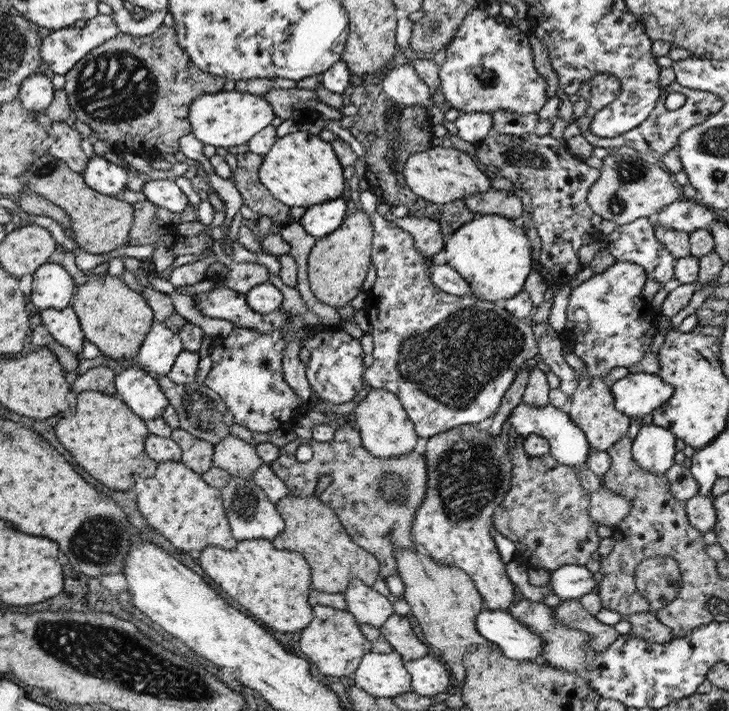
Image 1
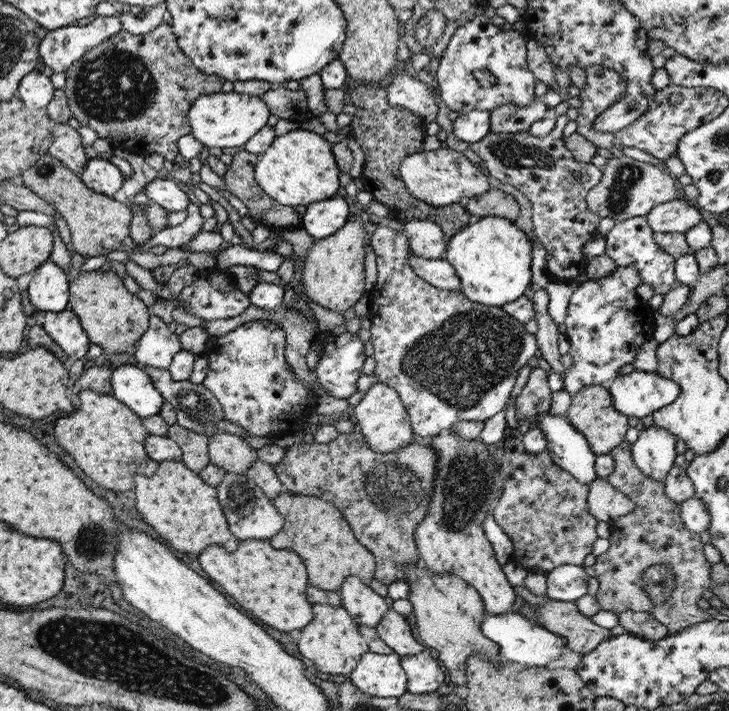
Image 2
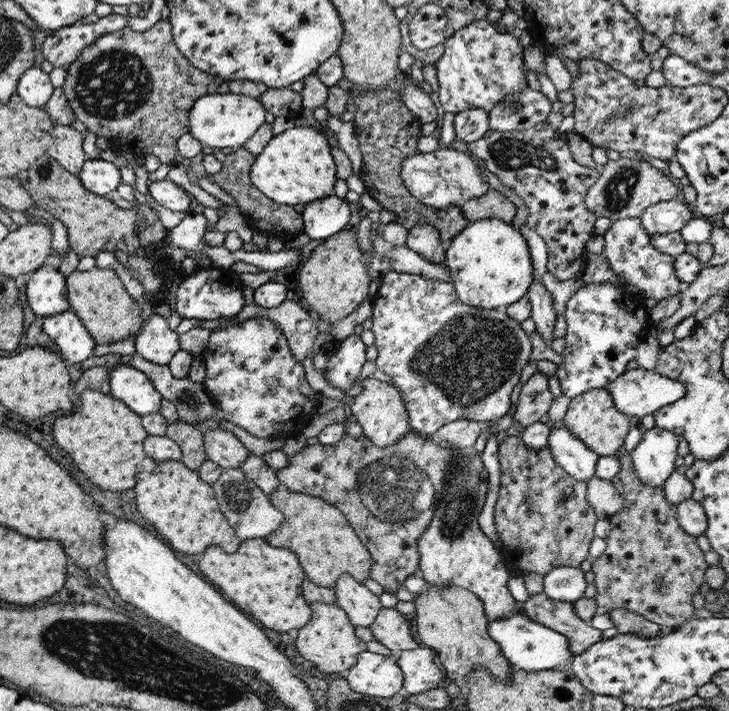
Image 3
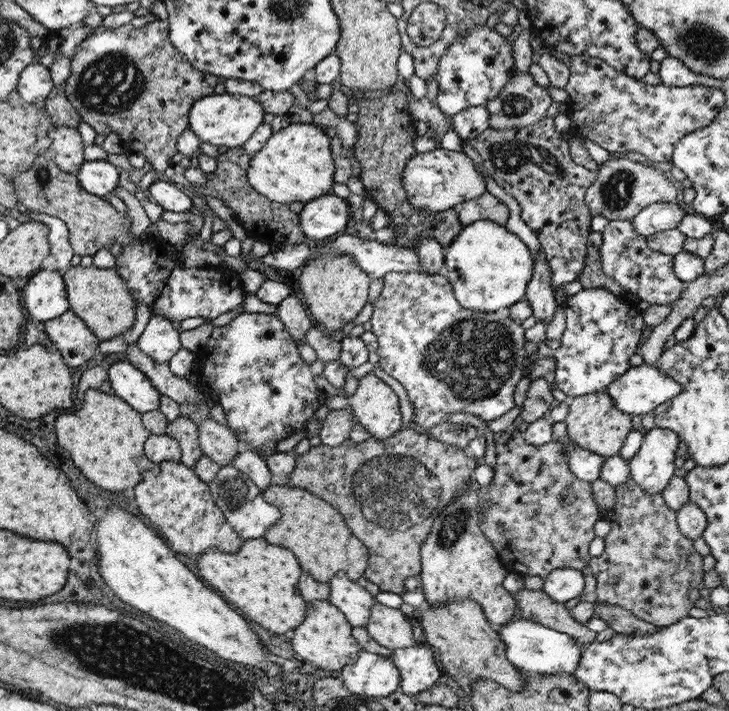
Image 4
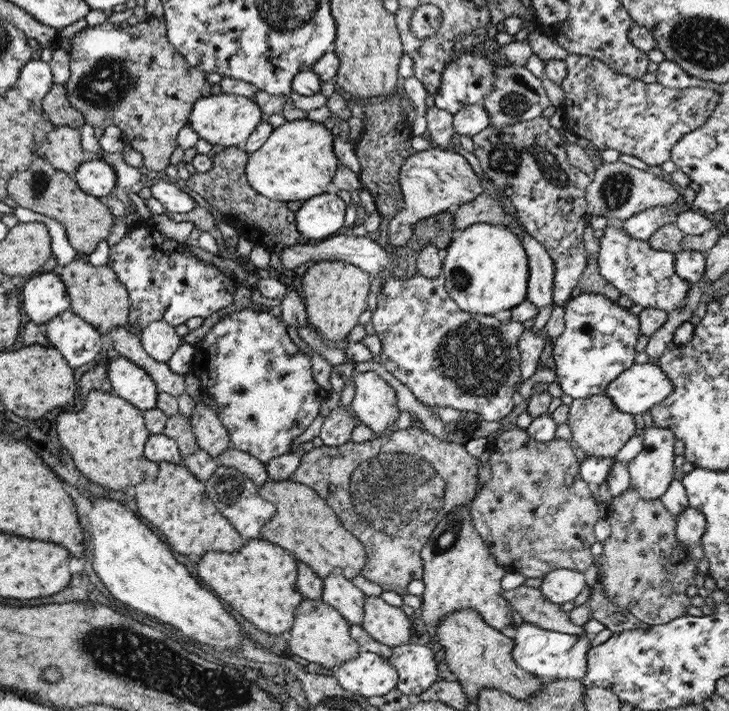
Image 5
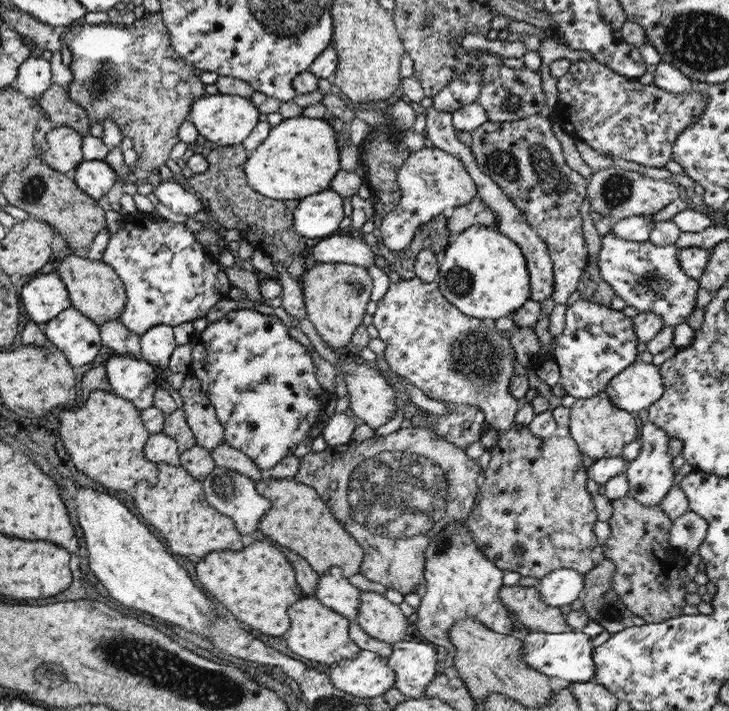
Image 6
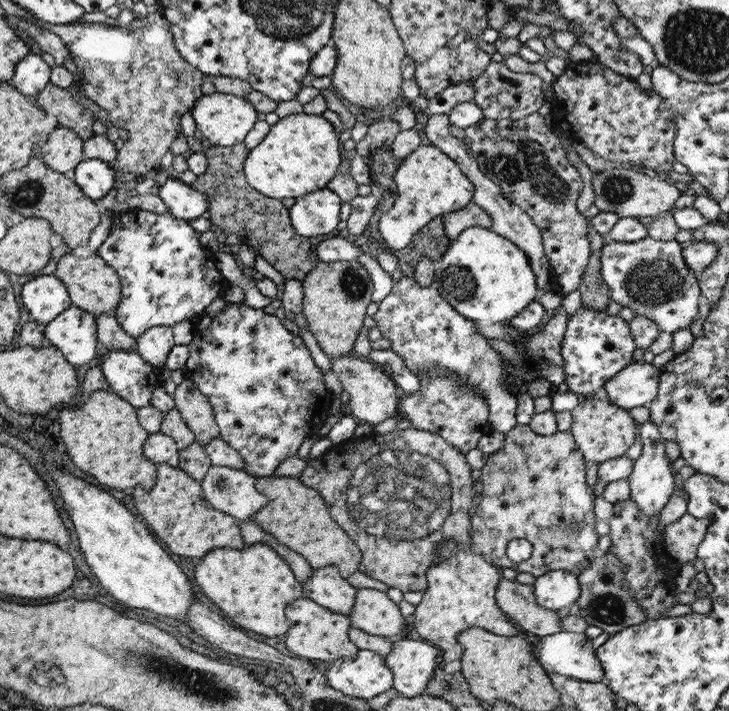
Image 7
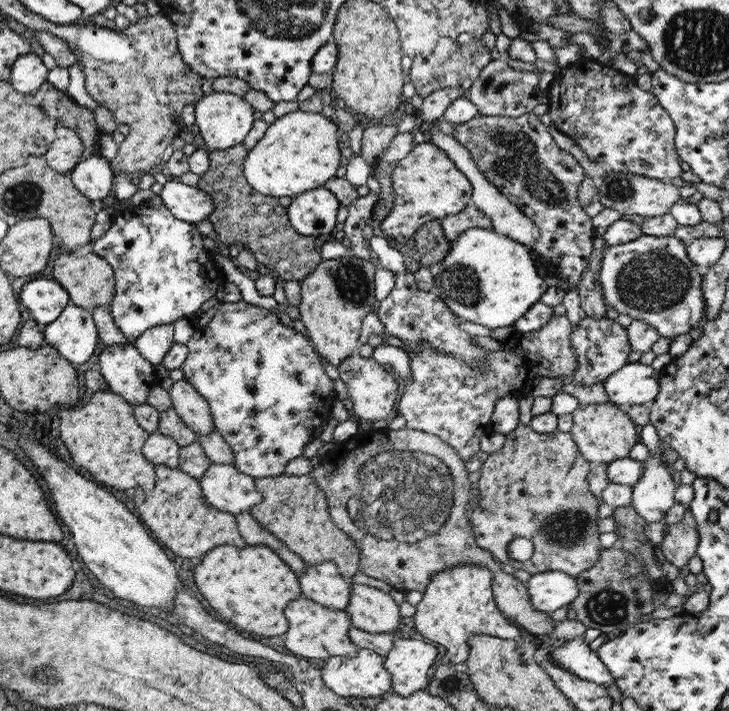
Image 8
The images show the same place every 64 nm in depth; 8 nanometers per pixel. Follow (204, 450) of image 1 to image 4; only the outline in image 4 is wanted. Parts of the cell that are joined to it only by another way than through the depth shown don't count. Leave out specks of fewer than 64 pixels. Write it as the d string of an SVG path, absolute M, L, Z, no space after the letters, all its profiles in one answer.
M179 416L167 423L164 434L178 442L180 448L180 463L192 468L192 464L202 455L198 445L198 430L193 421Z

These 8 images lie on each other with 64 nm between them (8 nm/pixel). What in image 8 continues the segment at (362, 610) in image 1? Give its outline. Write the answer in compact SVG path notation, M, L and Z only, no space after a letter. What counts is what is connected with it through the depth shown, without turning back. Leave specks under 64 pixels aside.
M324 560L323 563L307 566L299 575L301 597L331 610L345 610L351 580L339 576L335 564Z

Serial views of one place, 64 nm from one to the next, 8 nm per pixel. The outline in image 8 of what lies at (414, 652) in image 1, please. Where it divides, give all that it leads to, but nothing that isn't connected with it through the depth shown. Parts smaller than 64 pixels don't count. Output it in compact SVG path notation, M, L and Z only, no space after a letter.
M351 584L349 601L347 601L344 611L348 614L350 627L367 633L393 633L397 629L397 624L399 624L398 605L395 604L388 594L371 586Z

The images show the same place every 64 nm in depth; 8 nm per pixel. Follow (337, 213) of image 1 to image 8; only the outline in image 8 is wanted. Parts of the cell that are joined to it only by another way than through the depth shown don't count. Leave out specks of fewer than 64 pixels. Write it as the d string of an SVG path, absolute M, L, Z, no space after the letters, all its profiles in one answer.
M325 187L312 188L291 197L286 208L289 225L302 236L334 234L338 200Z

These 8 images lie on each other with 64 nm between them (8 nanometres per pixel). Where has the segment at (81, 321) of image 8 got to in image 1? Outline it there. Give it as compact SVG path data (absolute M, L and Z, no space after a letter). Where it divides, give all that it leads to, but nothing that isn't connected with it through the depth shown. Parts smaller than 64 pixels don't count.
M72 306L43 309L40 311L40 320L40 324L62 347L79 356L84 334Z

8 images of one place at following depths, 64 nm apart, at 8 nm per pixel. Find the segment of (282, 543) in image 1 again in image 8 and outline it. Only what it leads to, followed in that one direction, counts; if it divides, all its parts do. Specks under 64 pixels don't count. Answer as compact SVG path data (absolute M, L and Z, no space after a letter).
M308 474L301 476L279 475L274 477L259 477L254 479L254 487L262 495L262 501L252 506L248 513L263 528L267 528L275 538L279 538L291 552L295 552L309 564L323 563L324 560L335 564L337 573L344 579L350 579L358 570L358 548L354 542L339 530L330 519L324 492L314 484L314 479Z

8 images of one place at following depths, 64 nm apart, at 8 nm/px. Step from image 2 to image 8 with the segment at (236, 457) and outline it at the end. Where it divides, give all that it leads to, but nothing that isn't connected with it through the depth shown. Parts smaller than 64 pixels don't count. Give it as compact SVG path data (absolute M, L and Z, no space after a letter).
M184 378L173 382L167 392L177 416L197 435L197 440L215 431L208 402Z

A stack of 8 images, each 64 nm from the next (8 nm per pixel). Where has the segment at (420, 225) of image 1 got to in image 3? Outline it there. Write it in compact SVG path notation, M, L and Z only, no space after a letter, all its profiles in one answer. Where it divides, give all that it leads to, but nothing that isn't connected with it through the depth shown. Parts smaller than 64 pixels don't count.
M413 226L407 230L404 245L432 263L443 263L446 246L439 240L433 226Z

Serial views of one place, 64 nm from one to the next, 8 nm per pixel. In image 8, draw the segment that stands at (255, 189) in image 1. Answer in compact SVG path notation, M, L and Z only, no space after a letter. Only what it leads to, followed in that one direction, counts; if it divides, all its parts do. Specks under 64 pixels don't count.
M241 143L227 150L207 153L209 168L198 178L196 185L211 197L213 210L207 221L215 229L220 249L225 250L234 241L251 252L258 265L273 269L283 281L300 281L322 261L320 252L315 250L318 237L297 234L289 225L286 208L275 198L263 196L246 183L242 166L247 154Z

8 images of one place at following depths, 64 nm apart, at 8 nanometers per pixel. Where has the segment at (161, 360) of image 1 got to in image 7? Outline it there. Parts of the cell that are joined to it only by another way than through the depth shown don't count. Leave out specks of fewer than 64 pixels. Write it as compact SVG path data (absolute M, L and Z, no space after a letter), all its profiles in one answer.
M170 326L148 328L136 336L135 340L136 353L147 364L157 369L164 367L166 356L174 345Z

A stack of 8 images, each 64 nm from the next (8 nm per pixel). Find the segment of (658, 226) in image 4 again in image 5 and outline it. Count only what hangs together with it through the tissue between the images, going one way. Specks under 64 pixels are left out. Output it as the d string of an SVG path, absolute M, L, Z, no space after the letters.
M669 205L652 206L626 218L618 229L629 236L646 241L655 230L674 223L678 213L669 209Z

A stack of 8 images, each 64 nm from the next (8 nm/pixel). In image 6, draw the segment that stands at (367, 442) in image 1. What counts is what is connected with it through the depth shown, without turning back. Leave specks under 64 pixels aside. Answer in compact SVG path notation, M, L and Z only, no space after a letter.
M306 317L296 322L295 325L307 336L315 352L317 352L323 360L327 360L335 369L335 373L341 375L341 378L343 378L343 382L345 382L346 390L349 394L349 404L347 408L349 414L353 414L353 416L360 420L360 423L367 424L367 426L370 426L372 429L383 426L385 422L389 422L389 420L395 416L396 391L389 385L387 379L385 379L385 376L383 377L379 370L366 367L364 362L357 361L353 358L348 362L340 362L340 360L336 358L333 350L321 340L314 326Z

